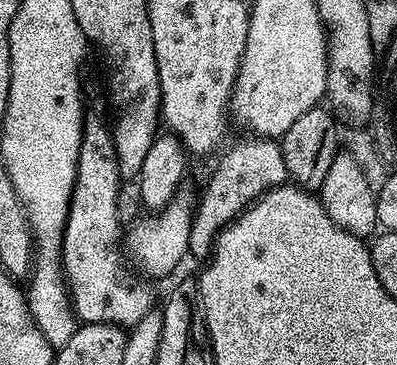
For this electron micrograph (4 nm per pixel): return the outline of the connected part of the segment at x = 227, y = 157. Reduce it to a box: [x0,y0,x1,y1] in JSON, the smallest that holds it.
[188,136,288,259]

